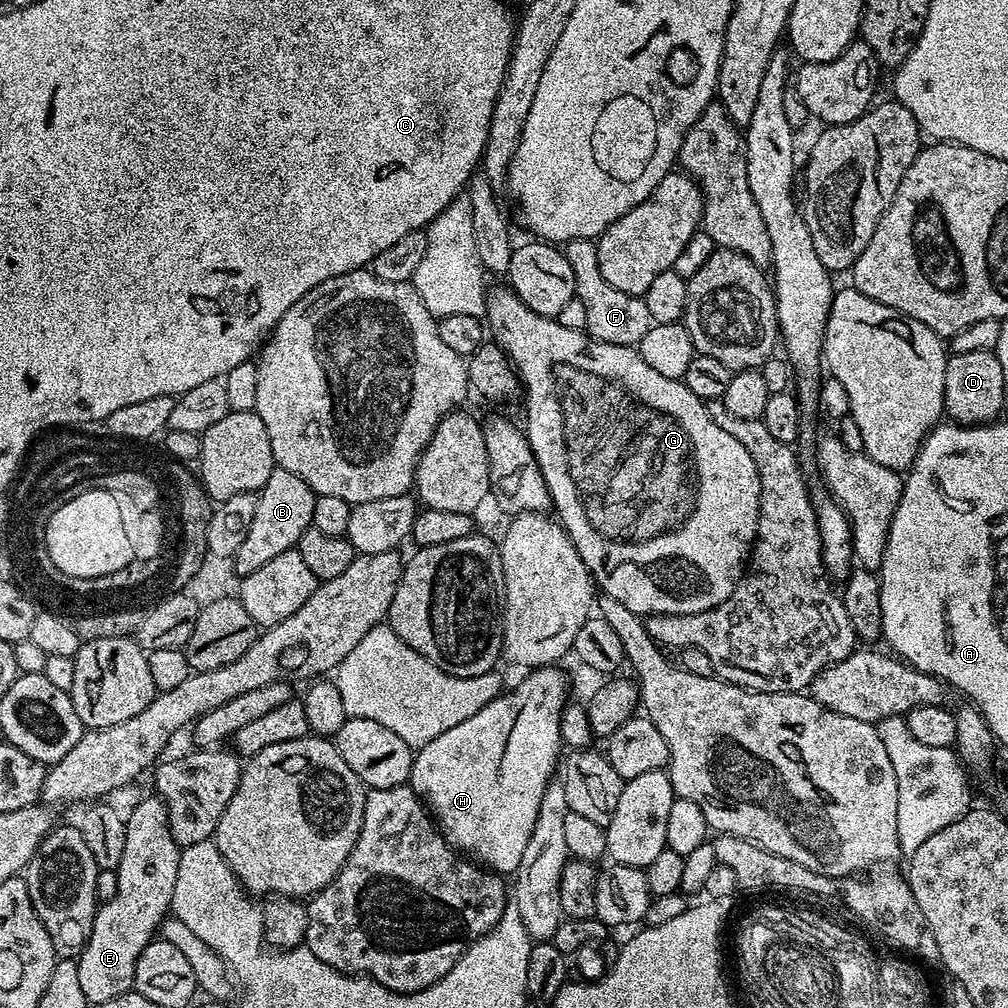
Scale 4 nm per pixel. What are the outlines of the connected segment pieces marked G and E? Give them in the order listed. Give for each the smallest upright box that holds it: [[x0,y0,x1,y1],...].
[[483,287,762,618],[76,794,182,1006]]

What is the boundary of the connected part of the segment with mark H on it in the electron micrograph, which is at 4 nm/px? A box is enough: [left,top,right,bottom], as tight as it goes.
[410,666,569,874]

